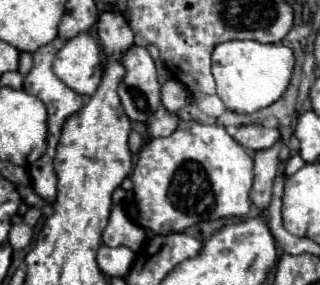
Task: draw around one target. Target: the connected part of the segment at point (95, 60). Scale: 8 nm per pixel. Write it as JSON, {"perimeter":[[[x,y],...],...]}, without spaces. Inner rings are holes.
{"perimeter":[[[81,33],[59,49],[53,61],[55,75],[79,95],[91,95],[101,81],[101,51],[89,33]]]}

